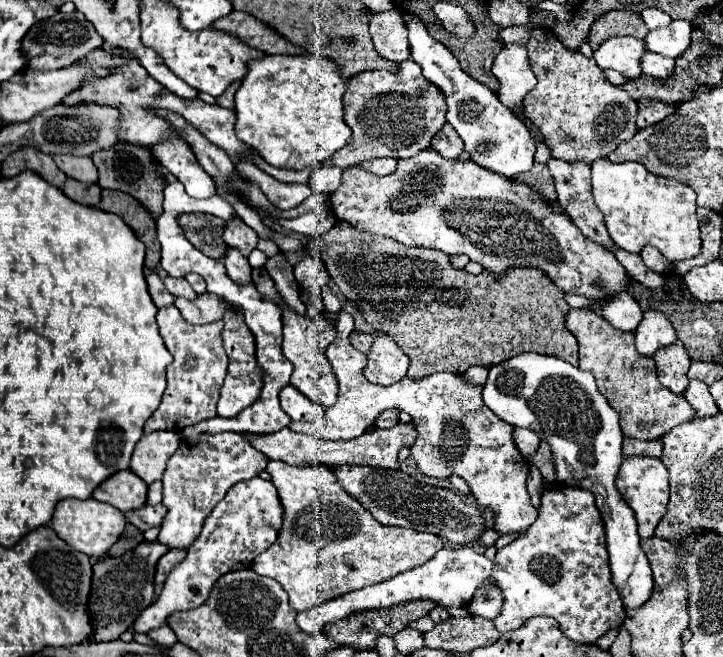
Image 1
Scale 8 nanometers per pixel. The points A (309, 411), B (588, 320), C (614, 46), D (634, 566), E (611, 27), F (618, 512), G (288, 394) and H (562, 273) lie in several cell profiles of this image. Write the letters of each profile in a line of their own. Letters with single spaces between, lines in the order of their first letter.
A G
B
C
D F
E
H

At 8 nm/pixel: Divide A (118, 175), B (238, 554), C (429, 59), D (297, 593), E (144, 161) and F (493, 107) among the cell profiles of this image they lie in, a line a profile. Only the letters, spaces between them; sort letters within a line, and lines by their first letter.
A E
B
C F
D

